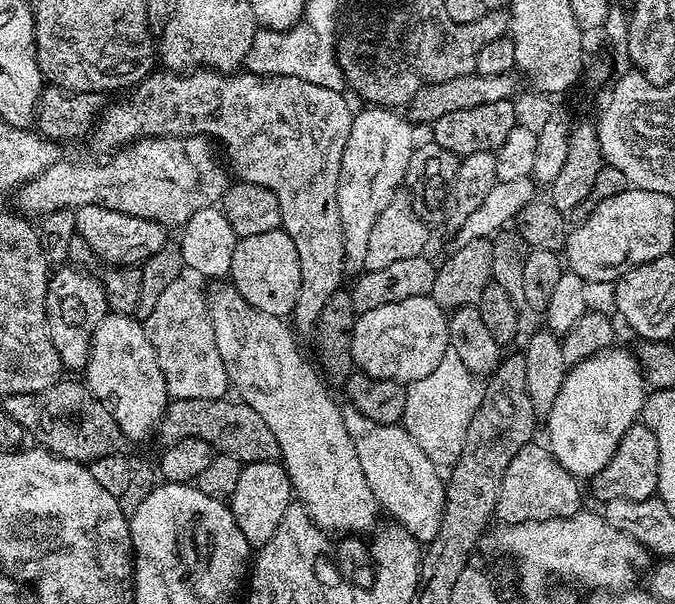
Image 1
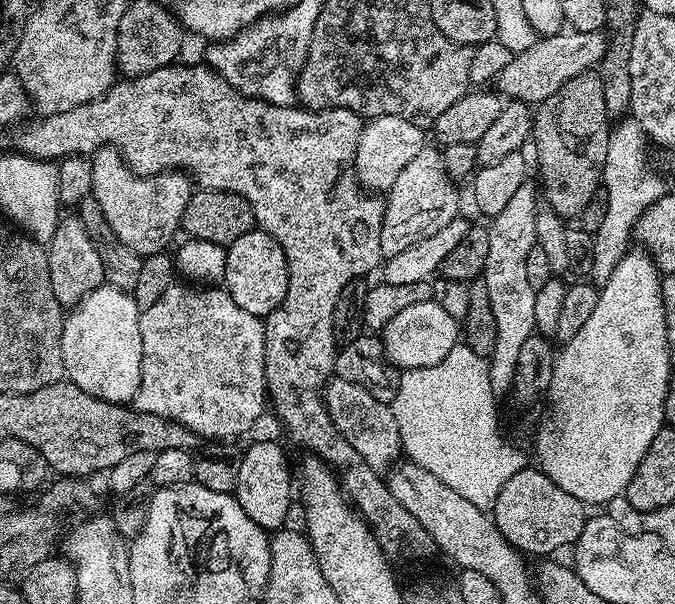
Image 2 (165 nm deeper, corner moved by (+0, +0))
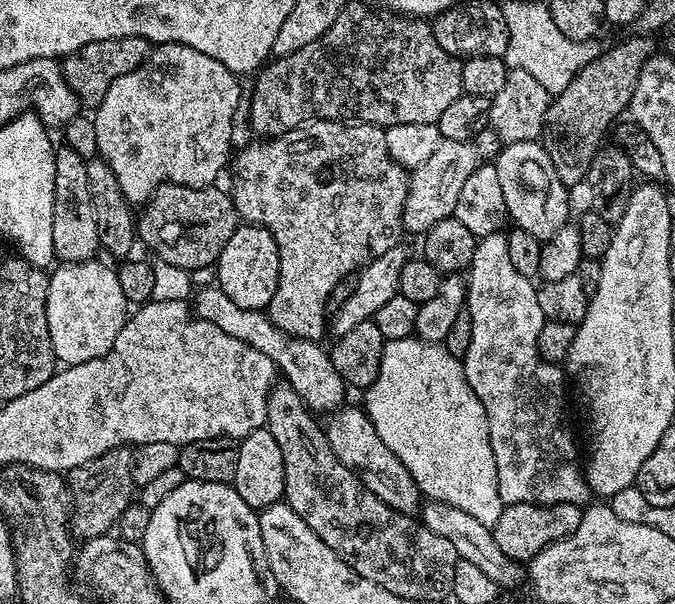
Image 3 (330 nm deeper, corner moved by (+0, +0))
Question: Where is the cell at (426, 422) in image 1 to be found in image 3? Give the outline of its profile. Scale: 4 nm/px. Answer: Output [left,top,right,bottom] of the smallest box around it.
[362,335,506,529]

